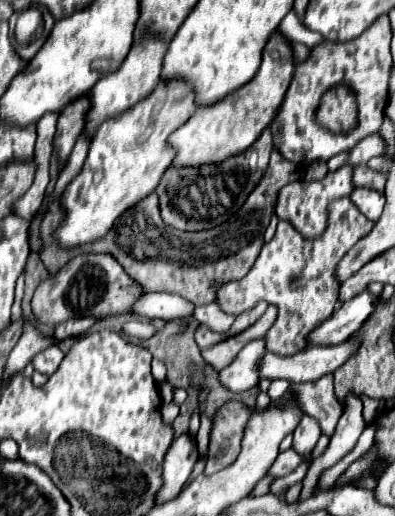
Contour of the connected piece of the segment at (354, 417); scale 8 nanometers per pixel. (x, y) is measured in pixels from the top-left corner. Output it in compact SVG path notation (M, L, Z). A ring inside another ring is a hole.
M348 395L346 409L344 409L344 413L338 421L338 427L332 435L332 441L330 441L326 453L320 455L318 459L314 459L308 467L300 499L312 497L312 489L316 487L316 479L320 477L320 473L326 467L332 467L334 463L338 463L344 455L348 455L354 449L354 445L356 445L358 437L362 435L362 431L364 431L364 417L362 417L362 411L358 409L358 397Z

